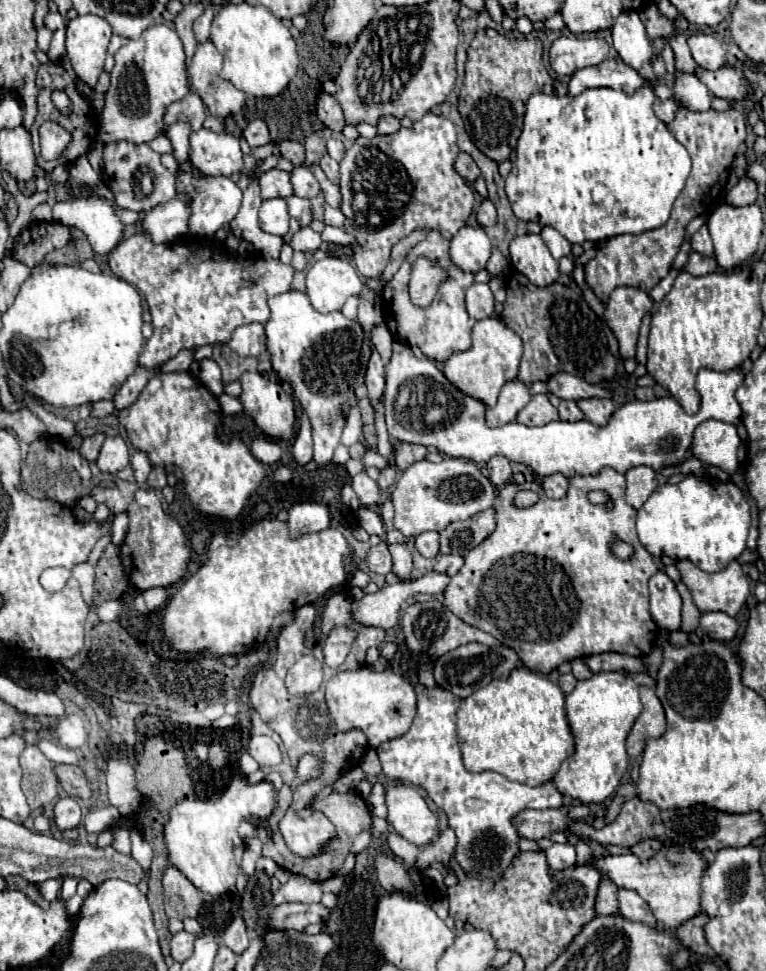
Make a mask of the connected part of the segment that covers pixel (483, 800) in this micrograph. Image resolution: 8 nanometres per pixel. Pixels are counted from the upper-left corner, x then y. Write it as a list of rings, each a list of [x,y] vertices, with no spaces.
[[[416,674],[408,676],[408,682],[414,686],[418,696],[418,712],[406,734],[376,748],[382,762],[382,772],[390,780],[422,786],[426,794],[446,812],[448,824],[458,836],[458,846],[454,852],[458,864],[466,872],[474,872],[482,878],[496,878],[504,872],[504,868],[508,868],[512,856],[518,852],[518,834],[516,828],[512,828],[510,818],[526,808],[560,808],[562,794],[552,782],[526,786],[512,782],[498,772],[468,772],[456,740],[456,710],[460,700],[440,686],[422,686]]]

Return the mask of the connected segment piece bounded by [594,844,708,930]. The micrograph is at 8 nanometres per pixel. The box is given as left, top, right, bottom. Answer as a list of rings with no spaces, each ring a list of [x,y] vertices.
[[[664,844],[648,860],[640,860],[634,854],[606,856],[596,860],[594,866],[600,868],[602,874],[608,876],[616,886],[636,888],[636,892],[640,892],[640,896],[652,908],[652,914],[656,916],[658,924],[662,924],[666,930],[676,930],[686,920],[704,912],[700,898],[702,898],[702,876],[708,868],[708,862],[700,850],[694,850],[688,844]]]

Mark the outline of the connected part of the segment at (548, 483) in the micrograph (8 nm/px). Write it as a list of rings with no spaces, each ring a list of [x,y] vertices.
[[[552,474],[542,478],[542,488],[548,498],[562,498],[568,488],[568,480],[562,474]]]

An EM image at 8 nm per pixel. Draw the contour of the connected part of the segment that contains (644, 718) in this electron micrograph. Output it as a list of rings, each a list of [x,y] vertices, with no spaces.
[[[640,686],[640,702],[642,702],[642,714],[636,718],[628,738],[626,738],[626,750],[628,756],[638,760],[642,756],[644,744],[648,738],[658,738],[666,730],[666,718],[662,704],[658,702],[658,696],[654,694],[652,686]]]

